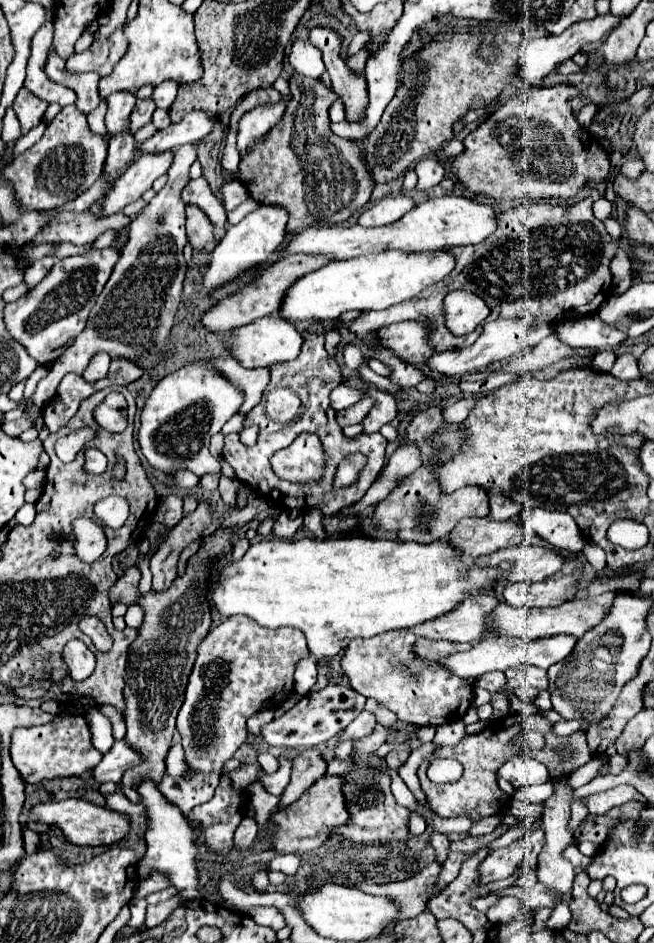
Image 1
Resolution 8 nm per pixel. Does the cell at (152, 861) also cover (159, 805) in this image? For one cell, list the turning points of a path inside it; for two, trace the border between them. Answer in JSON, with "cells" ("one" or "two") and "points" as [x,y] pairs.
{"cells":"one","points":[[161,861]]}

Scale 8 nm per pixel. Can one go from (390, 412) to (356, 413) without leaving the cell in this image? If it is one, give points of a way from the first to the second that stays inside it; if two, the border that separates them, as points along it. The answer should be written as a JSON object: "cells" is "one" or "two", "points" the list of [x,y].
{"cells":"two","points":[[362,424],[364,417],[366,417],[368,411],[370,411],[370,409],[374,406],[374,400],[366,397]]}

